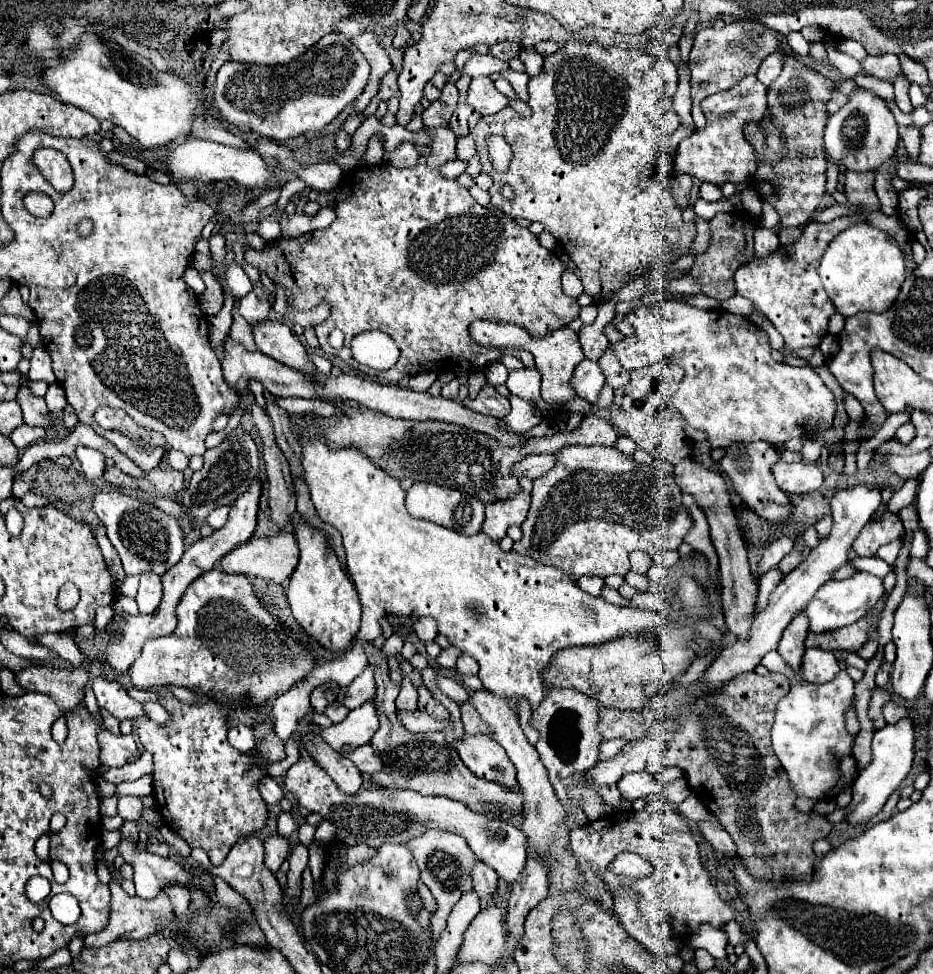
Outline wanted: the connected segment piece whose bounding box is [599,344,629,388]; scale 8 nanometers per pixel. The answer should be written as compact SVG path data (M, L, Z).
M609 344L605 354L599 358L599 366L605 374L605 384L609 384L611 388L619 388L629 382L629 372L625 368L621 368L617 356L613 354L613 344Z

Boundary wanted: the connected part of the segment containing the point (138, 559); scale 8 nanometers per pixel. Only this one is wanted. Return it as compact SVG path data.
M97 492L93 496L93 512L107 528L107 538L119 552L127 576L141 572L155 572L163 576L171 566L181 560L185 546L179 522L159 508L121 492Z

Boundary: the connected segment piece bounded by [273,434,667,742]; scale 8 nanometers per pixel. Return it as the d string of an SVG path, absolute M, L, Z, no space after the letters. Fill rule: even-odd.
M303 434L299 438L299 444L303 466L301 480L309 486L317 516L337 528L343 536L343 546L347 552L347 570L357 586L363 604L363 618L361 628L355 634L355 646L349 652L339 654L333 662L321 664L319 668L315 668L309 680L299 682L293 690L287 690L275 700L275 734L283 742L287 742L295 732L297 720L311 712L309 694L313 688L325 682L335 682L345 688L353 682L353 678L363 672L363 668L367 666L365 644L373 642L379 636L379 618L383 618L383 614L415 618L433 616L439 624L439 634L447 636L453 646L469 652L479 662L479 678L487 690L501 696L519 694L529 700L531 708L537 708L537 704L543 700L543 670L549 666L551 658L559 650L579 644L603 644L623 634L635 634L647 628L661 628L667 622L664 616L657 612L613 606L601 596L589 596L561 570L545 566L533 558L519 556L517 552L503 552L499 544L483 532L479 532L477 536L463 536L439 524L409 516L405 508L405 490L401 488L401 482L389 476L383 468L377 468L373 460L369 460L365 454L361 454L361 450L353 446L339 450L329 448L327 440L321 438L321 434Z

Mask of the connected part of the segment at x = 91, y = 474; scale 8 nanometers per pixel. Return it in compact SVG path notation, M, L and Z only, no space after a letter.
M78 446L76 457L81 462L82 470L91 479L99 479L105 471L105 456L94 449Z

